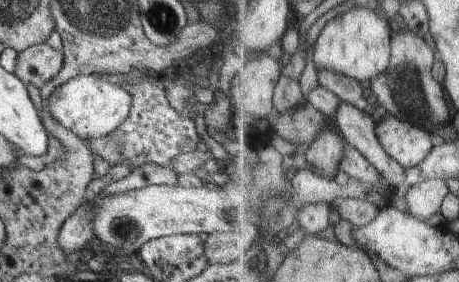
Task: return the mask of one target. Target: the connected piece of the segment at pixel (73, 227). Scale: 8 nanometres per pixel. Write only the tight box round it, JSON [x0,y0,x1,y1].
[56,201,93,255]

